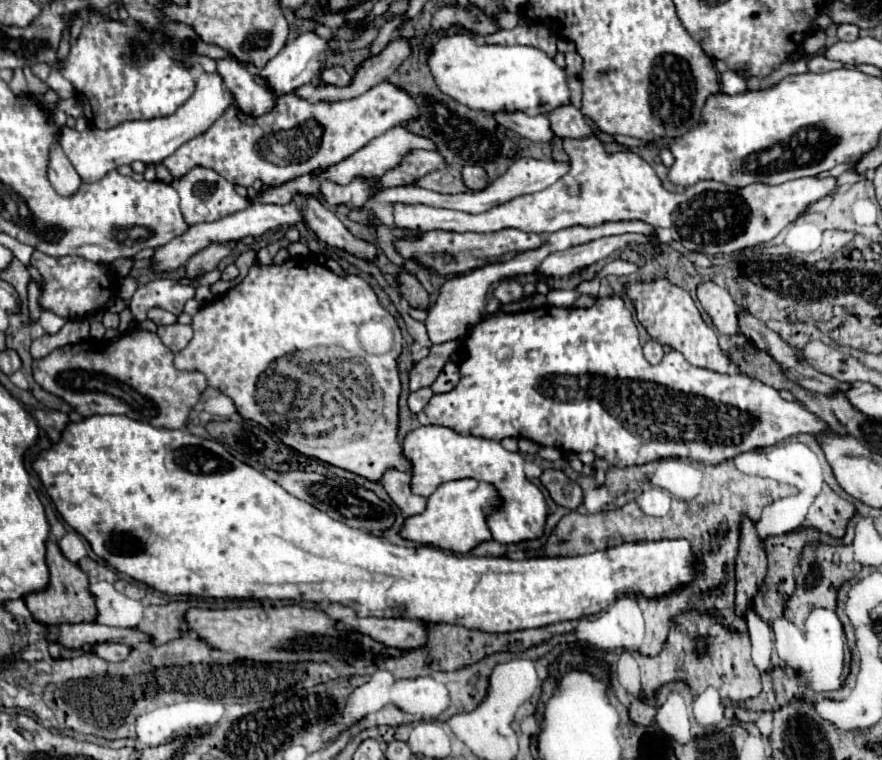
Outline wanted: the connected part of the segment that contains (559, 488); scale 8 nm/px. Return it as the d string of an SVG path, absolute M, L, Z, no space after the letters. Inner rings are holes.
M546 468L540 476L540 482L546 486L546 490L550 492L552 500L558 506L564 506L568 510L576 510L582 502L582 488L572 482L562 470L554 470L554 468Z

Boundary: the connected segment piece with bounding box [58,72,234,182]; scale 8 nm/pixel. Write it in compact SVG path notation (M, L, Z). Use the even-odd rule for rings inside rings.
M204 72L196 82L196 90L190 96L190 100L184 102L170 116L122 122L110 130L86 128L84 132L78 132L78 130L64 126L60 130L58 140L60 140L64 154L72 162L74 170L80 174L80 178L84 182L96 182L96 180L104 178L104 174L108 174L110 170L116 170L124 164L130 166L136 160L142 160L146 164L156 164L156 162L166 160L182 144L186 144L188 140L206 132L232 104L234 104L234 94L224 86L224 80L218 74Z

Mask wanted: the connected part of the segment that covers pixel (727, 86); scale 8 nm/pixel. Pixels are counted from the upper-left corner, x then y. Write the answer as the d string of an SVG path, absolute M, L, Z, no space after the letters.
M726 70L720 74L720 84L722 84L722 92L726 92L726 94L738 94L738 92L744 92L748 88L746 80L740 78L732 70Z

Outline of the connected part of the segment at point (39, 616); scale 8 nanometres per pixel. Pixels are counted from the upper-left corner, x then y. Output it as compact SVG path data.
M48 540L46 542L46 564L50 568L50 582L40 592L30 592L24 596L24 602L32 616L42 624L64 624L64 622L94 622L96 620L96 606L94 598L88 590L88 576L80 570L78 564L64 558L58 544Z

